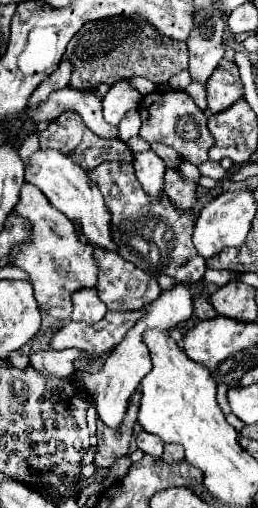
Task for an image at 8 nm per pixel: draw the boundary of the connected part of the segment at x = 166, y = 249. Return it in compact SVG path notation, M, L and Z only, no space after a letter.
M109 161L89 171L89 177L97 183L105 197L105 207L111 213L111 235L117 245L117 253L147 271L149 275L169 275L179 283L197 283L205 273L205 259L197 255L191 233L195 225L195 211L181 211L171 199L161 193L159 199L147 197L141 183L135 177L133 163Z

